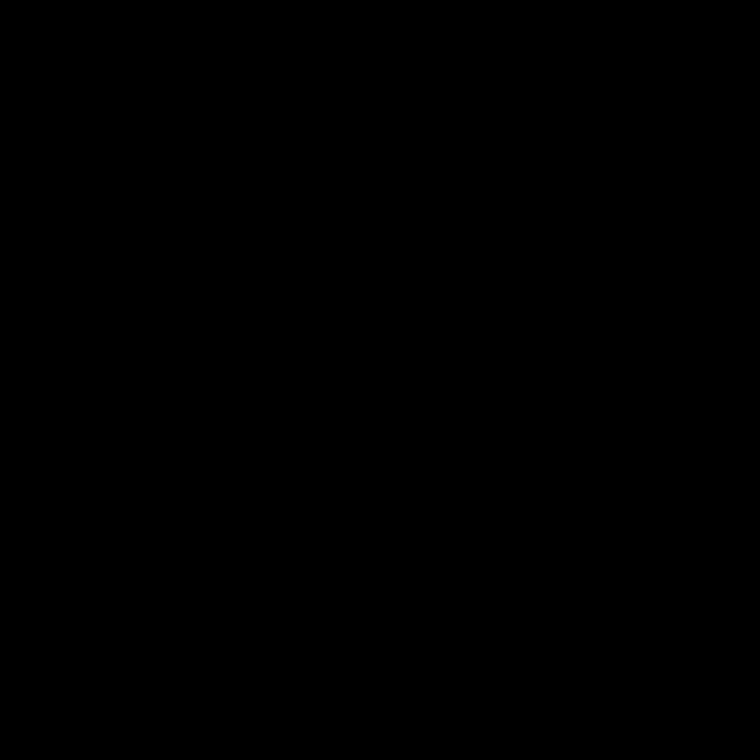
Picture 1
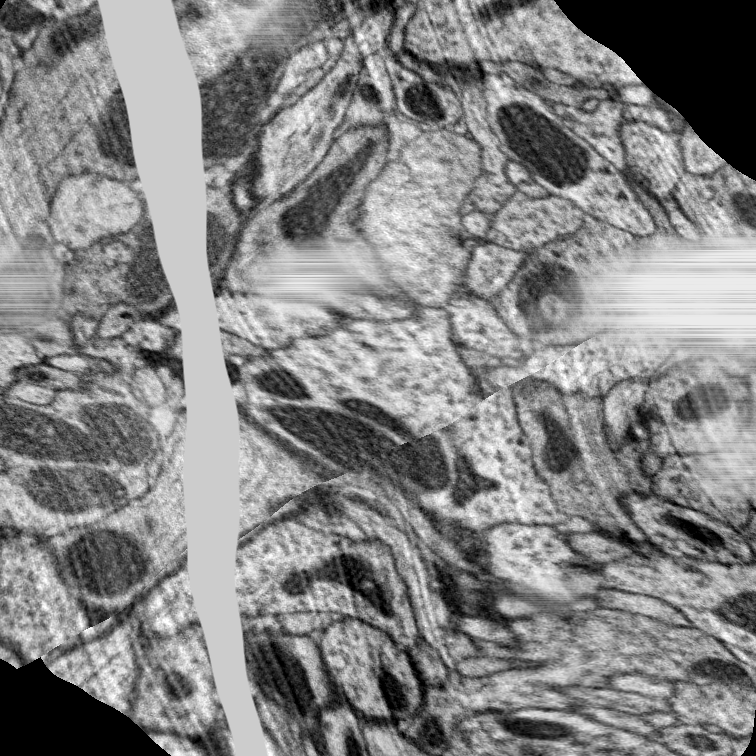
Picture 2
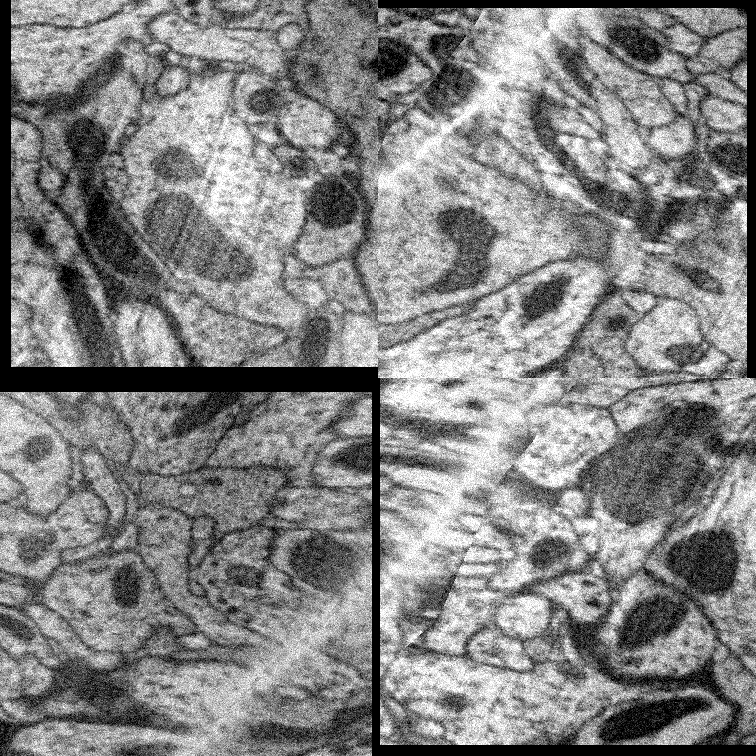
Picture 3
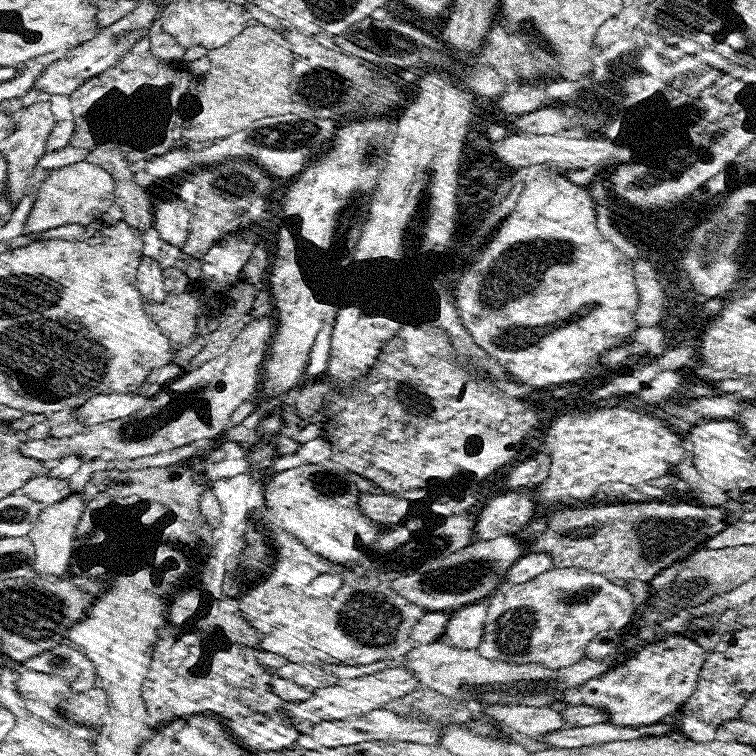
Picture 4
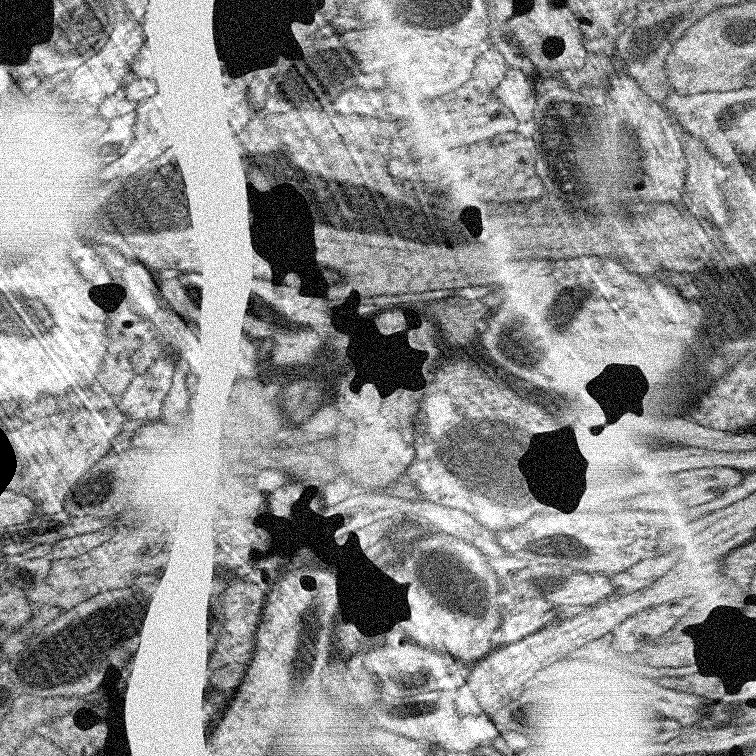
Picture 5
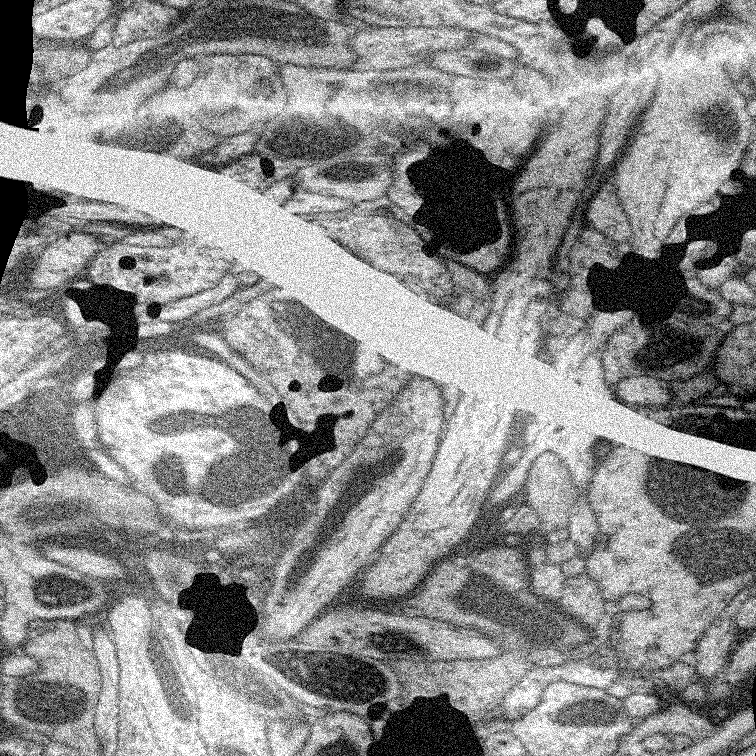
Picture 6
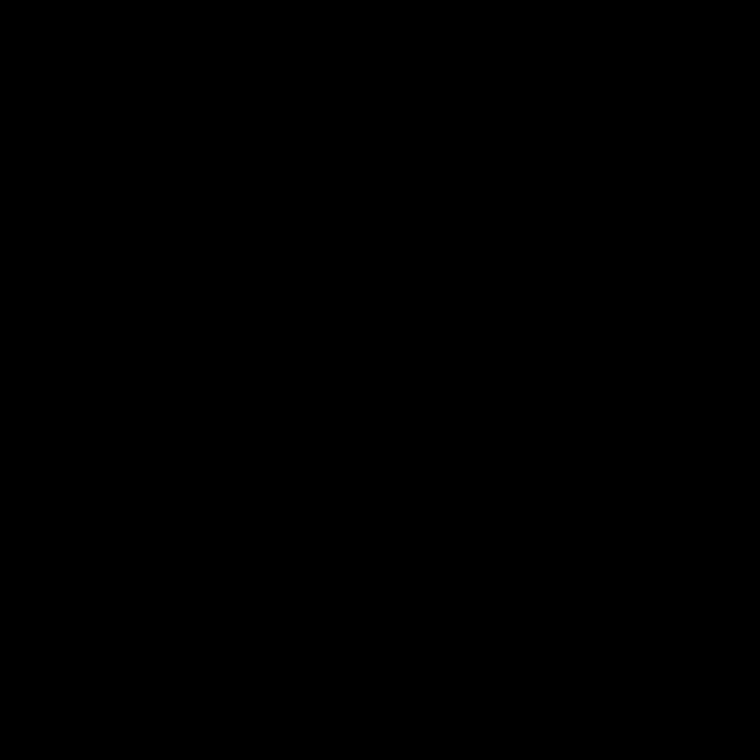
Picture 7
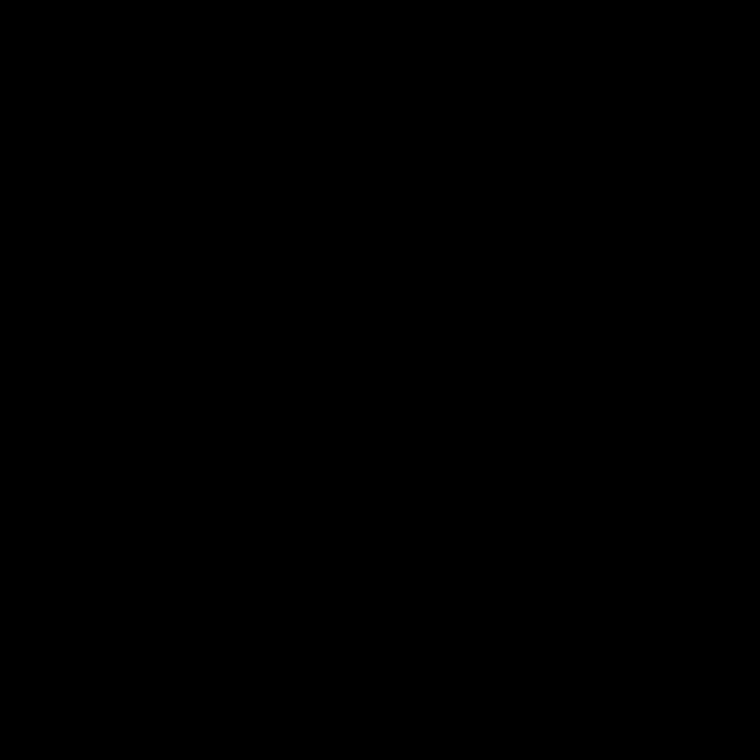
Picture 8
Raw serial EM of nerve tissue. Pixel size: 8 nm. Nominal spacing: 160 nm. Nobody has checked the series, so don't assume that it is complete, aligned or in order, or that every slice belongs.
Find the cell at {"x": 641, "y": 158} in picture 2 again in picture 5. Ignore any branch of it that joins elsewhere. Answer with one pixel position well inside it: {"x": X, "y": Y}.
{"x": 442, "y": 17}

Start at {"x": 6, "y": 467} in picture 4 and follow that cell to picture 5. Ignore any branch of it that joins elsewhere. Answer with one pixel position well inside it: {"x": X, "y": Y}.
{"x": 47, "y": 462}

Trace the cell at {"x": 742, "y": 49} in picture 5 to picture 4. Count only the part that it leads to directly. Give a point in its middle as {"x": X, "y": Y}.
{"x": 688, "y": 6}

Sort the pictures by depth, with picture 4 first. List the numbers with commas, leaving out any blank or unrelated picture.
4, 6, 5, 3, 2

